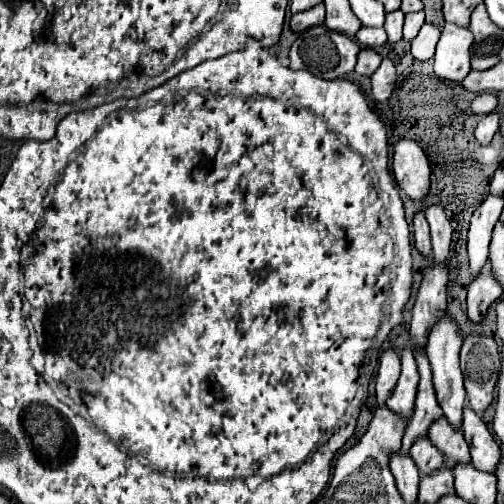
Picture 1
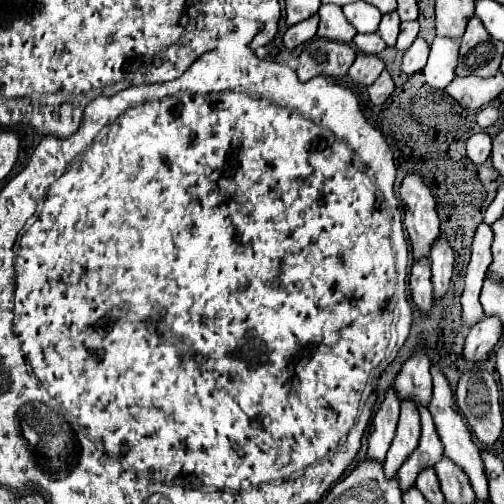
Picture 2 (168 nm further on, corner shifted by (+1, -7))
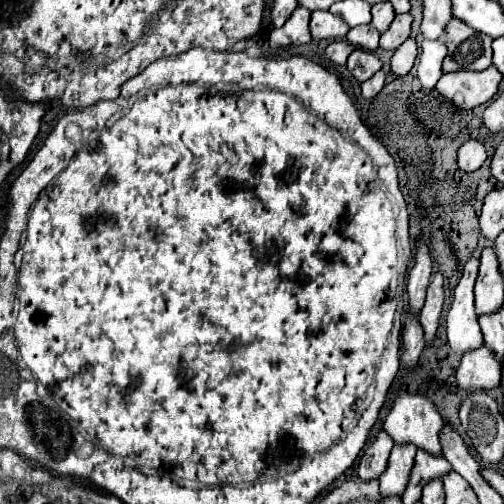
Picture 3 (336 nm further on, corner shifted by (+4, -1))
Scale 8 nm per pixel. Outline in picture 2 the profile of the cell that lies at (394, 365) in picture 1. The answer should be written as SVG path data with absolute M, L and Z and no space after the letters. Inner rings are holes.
M391 389L385 397L385 401L381 403L379 411L373 417L373 423L369 427L369 451L367 457L371 461L383 463L385 461L385 453L395 437L395 429L397 429L397 421L399 421L399 399L395 395L395 389Z

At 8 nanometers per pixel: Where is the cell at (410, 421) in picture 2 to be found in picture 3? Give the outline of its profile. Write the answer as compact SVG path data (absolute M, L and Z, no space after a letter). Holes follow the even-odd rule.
M394 445L392 447L386 473L382 473L380 477L380 493L384 497L402 495L408 483L410 469L414 465L414 455L416 455L416 445Z

